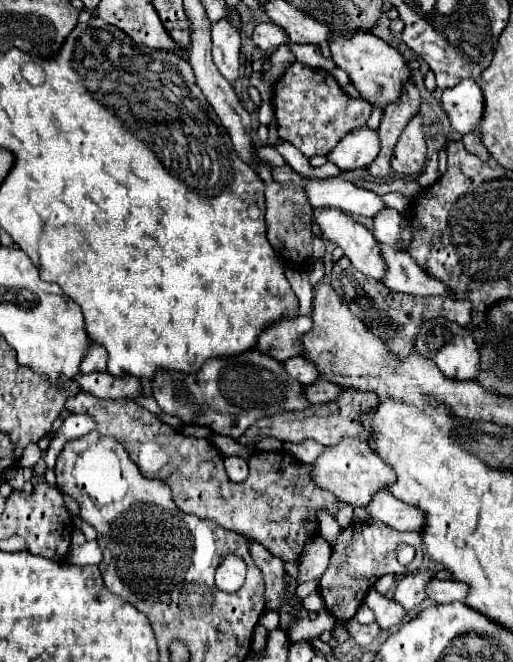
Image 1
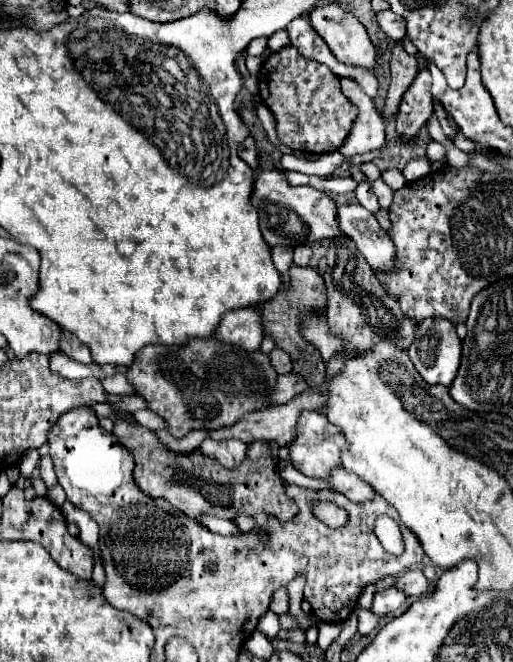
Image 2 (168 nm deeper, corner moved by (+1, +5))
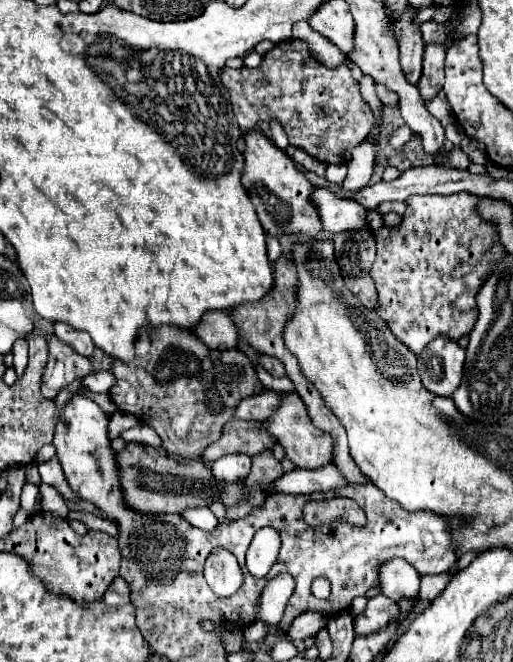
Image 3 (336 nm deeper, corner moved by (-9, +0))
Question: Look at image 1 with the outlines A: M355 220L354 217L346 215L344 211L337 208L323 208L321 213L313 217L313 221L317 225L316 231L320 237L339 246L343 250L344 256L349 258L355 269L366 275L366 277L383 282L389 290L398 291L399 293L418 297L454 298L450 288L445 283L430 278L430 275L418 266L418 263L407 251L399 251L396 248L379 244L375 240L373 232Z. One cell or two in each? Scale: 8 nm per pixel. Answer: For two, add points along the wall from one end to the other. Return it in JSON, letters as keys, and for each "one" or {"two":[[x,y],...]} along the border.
{"A":{"two":[[380,244],[380,255],[385,264],[385,273],[381,279],[382,281]]}}

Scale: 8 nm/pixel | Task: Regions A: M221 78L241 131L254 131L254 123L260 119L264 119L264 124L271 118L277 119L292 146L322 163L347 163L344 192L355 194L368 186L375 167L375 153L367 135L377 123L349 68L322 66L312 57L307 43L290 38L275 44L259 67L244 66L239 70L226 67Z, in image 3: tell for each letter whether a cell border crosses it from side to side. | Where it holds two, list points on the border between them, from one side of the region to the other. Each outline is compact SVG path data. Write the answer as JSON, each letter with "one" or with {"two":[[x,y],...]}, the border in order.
{"A":{"two":[[367,139],[363,140],[351,151],[347,163]]}}

